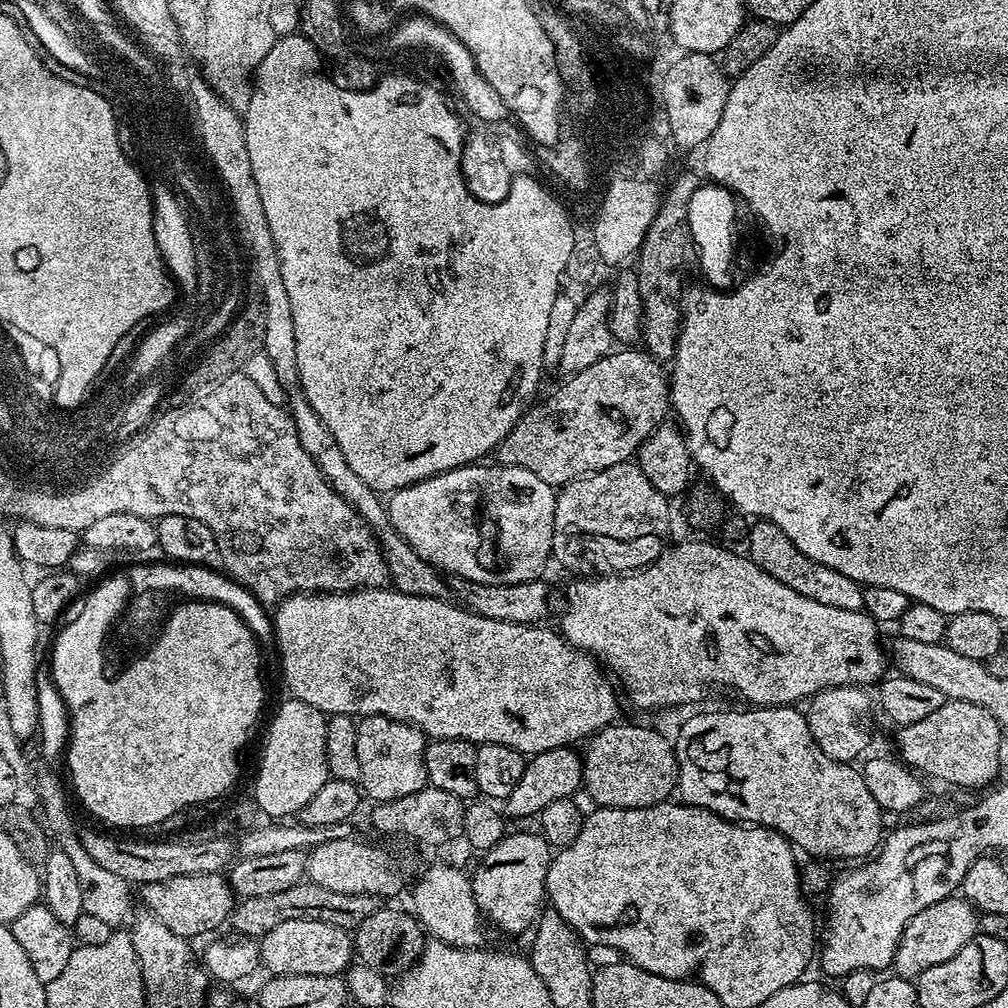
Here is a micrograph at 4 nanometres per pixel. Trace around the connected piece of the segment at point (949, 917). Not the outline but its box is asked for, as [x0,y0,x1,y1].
[892,894,974,981]

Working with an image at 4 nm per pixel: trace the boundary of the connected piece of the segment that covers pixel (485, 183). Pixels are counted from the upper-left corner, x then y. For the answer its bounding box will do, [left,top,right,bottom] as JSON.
[460,119,534,204]

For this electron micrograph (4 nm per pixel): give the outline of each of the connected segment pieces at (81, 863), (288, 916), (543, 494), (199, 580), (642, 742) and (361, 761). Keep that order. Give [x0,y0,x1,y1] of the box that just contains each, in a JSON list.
[[36,772,130,928],[230,882,378,938],[386,462,555,584],[126,562,277,649],[583,722,680,808],[357,716,429,802]]

